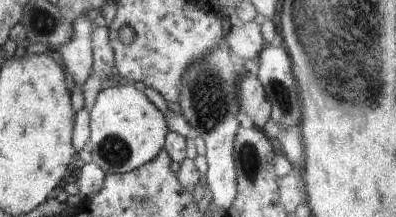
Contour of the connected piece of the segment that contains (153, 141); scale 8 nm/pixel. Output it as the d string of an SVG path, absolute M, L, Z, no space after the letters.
M117 84L101 90L91 109L90 143L92 162L107 174L124 174L149 163L163 149L169 131L161 113L139 86Z

